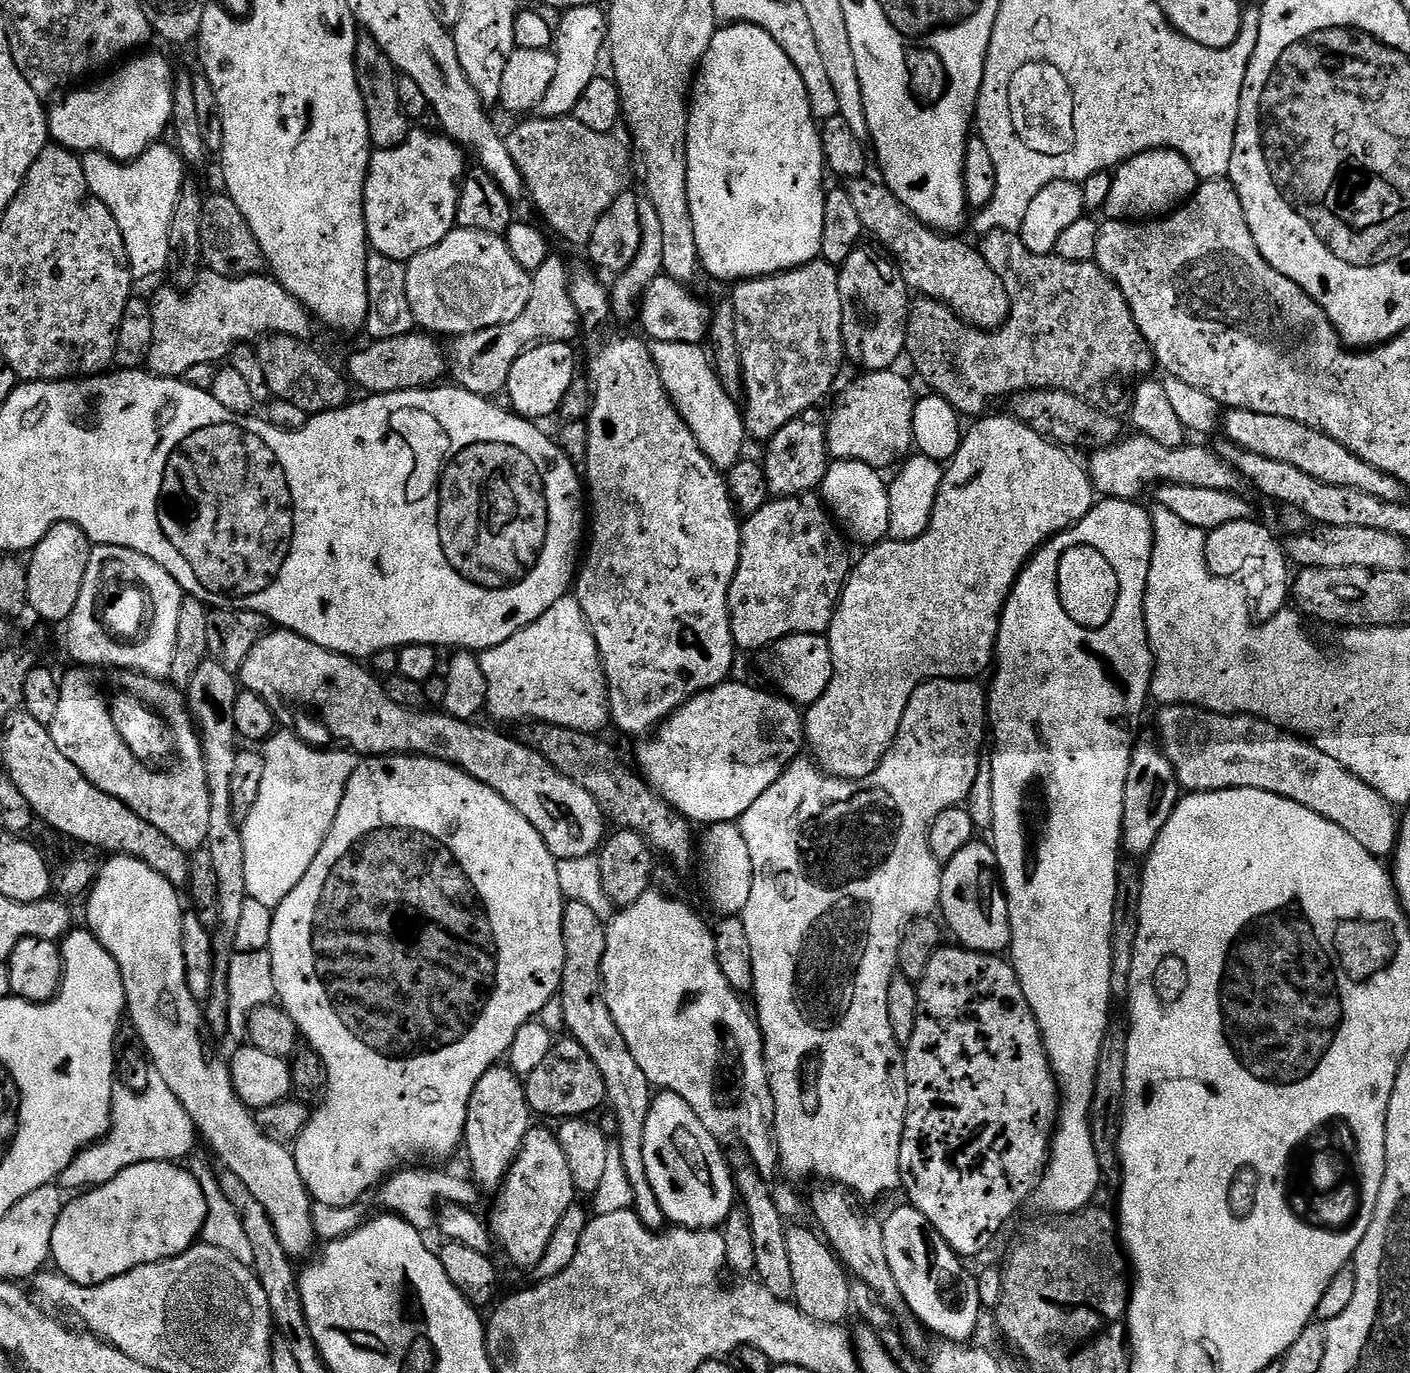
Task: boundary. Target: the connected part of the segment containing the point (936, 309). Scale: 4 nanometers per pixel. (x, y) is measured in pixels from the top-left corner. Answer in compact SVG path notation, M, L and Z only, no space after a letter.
M990 230L983 233L981 240L984 241L979 241L980 253L986 262L990 262L994 274L998 274L1006 286L1006 294L1012 303L1011 317L1003 328L988 330L981 335L971 326L952 328L954 313L942 302L927 298L913 299L908 314L906 352L909 357L912 355L912 364L917 374L932 387L929 389L939 389L936 387L940 380L951 378L953 360L961 378L968 380L969 389L960 388L954 395L956 411L965 417L975 417L985 411L983 408L988 396L984 392L976 392L980 388L980 379L988 380L984 388L992 396L1011 398L1018 392L1031 392L1034 388L1057 388L1090 402L1090 406L1106 414L1127 417L1132 407L1130 385L1151 373L1148 371L1154 368L1154 357L1152 347L1144 341L1144 335L1134 322L1134 314L1120 287L1101 272L1095 262L1066 262L1066 258L1055 254L1039 256L1026 250L1019 232Z

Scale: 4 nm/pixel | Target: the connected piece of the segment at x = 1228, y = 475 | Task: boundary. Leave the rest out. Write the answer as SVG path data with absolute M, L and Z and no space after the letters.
M1139 434L1125 435L1117 444L1091 453L1086 467L1092 477L1092 487L1101 497L1113 500L1135 501L1153 486L1177 484L1178 486L1202 486L1202 490L1226 490L1235 492L1242 484L1242 477L1231 464L1227 464L1211 447L1185 443L1182 448L1167 448L1154 438Z

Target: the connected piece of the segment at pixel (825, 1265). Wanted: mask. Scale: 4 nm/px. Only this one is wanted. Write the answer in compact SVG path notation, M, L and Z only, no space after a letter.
M788 1228L786 1246L790 1253L790 1270L794 1274L794 1303L809 1318L820 1324L847 1321L848 1308L850 1312L853 1307L849 1273L826 1243L823 1235L809 1228Z

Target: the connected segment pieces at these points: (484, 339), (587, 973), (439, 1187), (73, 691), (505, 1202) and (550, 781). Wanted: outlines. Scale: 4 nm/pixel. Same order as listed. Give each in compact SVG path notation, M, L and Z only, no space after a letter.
M550 254L546 262L542 262L542 266L531 273L531 277L530 302L526 302L522 314L518 314L514 322L502 322L502 326L490 326L486 330L457 336L451 341L452 348L450 344L446 352L451 379L456 379L453 381L470 394L494 397L499 391L507 389L510 366L518 362L522 353L541 342L572 344L575 336L582 332L582 317L574 306L568 289L570 268L567 268L556 254Z
M567 901L562 918L562 938L564 939L564 969L558 998L562 1002L564 1027L571 1039L577 1040L594 1058L594 1066L598 1066L598 1074L602 1074L602 1082L606 1082L608 1098L607 1107L612 1107L611 1115L618 1122L618 1143L622 1150L622 1164L626 1166L626 1174L630 1177L630 1187L634 1190L632 1208L644 1225L653 1230L665 1227L662 1206L658 1206L658 1194L650 1186L650 1177L646 1175L646 1158L644 1157L644 1139L646 1138L646 1118L650 1118L650 1106L654 1089L646 1074L634 1062L634 1054L630 1054L630 1046L626 1046L626 1038L622 1038L622 1030L614 1026L614 1018L610 1014L610 1006L604 997L604 979L602 978L602 958L606 954L605 921L590 910L590 906L582 906L582 902Z
M408 1166L387 1177L384 1183L371 1193L370 1201L372 1200L377 1213L400 1216L406 1223L424 1234L427 1233L427 1228L437 1227L438 1209L441 1205L475 1205L476 1192L478 1193L477 1185L471 1179L459 1180L448 1172L423 1172L420 1166Z
M72 666L65 676L59 677L60 697L58 715L50 726L54 746L86 774L98 790L106 790L114 798L126 802L134 814L146 818L150 826L158 826L174 846L191 854L207 845L210 834L210 794L204 751L200 745L200 733L189 711L185 693L167 679L145 676L131 670L125 671L124 684L131 695L137 696L149 708L155 708L172 730L175 751L180 761L169 772L155 772L126 746L122 734L118 734L109 701L92 681L91 671Z
M539 1126L529 1128L522 1150L495 1196L496 1205L490 1219L493 1237L518 1267L536 1269L538 1262L542 1262L542 1254L546 1254L550 1234L554 1234L558 1222L562 1222L562 1214L578 1200L574 1174L570 1174L570 1162L566 1162L566 1150L562 1150L559 1135L553 1129L551 1132Z
M268 630L261 636L254 650L250 650L246 662L240 668L238 680L247 691L258 694L273 706L279 706L280 703L305 704L320 712L329 734L361 757L393 754L432 756L435 760L461 768L463 772L470 774L470 778L478 778L478 782L490 786L490 790L506 798L506 802L510 802L510 806L514 806L514 810L518 810L518 814L522 814L522 818L526 818L526 822L530 822L530 826L534 826L534 830L542 834L544 845L552 851L556 860L591 856L601 847L606 836L606 821L598 802L594 802L594 798L590 798L590 794L586 794L582 786L570 782L566 774L554 770L554 766L550 766L550 762L542 758L542 754L529 748L527 743L520 741L519 744L492 728L483 728L478 724L480 722L459 720L448 716L443 710L417 710L398 706L398 702L388 696L387 687L365 665L364 669L360 664L363 663L351 656L331 652L310 642L310 638L302 638L302 634L287 630Z

